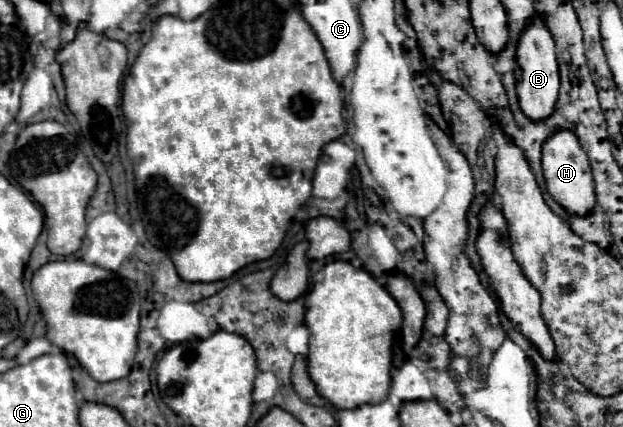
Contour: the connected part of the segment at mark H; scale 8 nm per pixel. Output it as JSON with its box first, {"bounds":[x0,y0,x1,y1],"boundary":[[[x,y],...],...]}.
{"bounds":[541,130,595,216],"boundary":[[[557,130],[547,138],[541,150],[541,164],[543,164],[543,176],[549,194],[553,200],[557,200],[567,212],[585,216],[595,206],[595,192],[593,192],[593,176],[591,166],[585,150],[581,148],[581,142],[577,140],[575,132],[571,130]]]}

